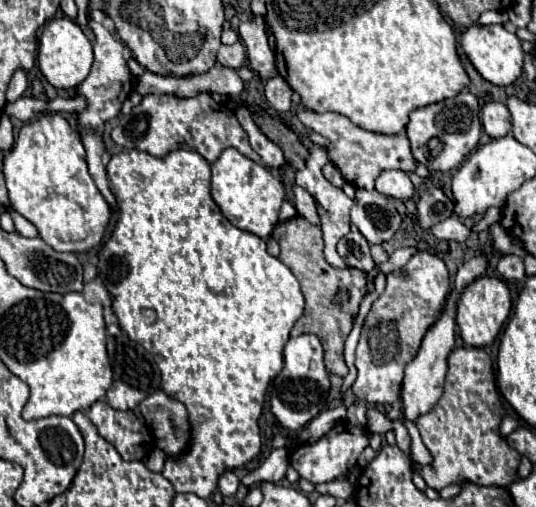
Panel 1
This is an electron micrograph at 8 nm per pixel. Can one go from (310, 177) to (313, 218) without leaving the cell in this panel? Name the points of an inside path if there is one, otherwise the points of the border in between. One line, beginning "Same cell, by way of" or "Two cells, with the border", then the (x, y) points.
Two cells, with the border (296, 185), (304, 188), (305, 191), (309, 192), (309, 195), (312, 195), (312, 198), (316, 203), (318, 214), (320, 215), (320, 227)

